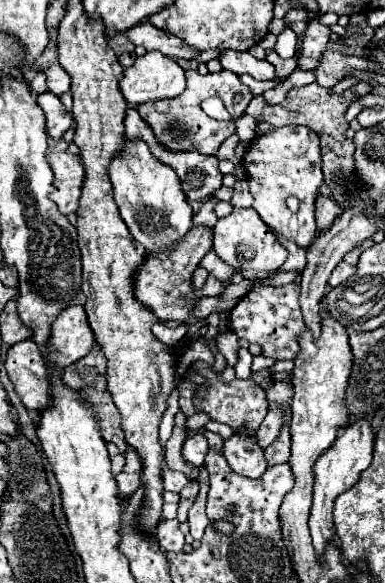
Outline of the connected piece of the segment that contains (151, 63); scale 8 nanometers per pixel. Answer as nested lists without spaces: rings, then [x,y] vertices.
[[[147,51],[143,57],[137,57],[133,67],[125,69],[125,75],[121,79],[121,93],[127,99],[131,107],[137,107],[145,101],[165,99],[165,97],[177,97],[185,89],[185,71],[173,61],[171,57],[165,57],[159,51]]]

